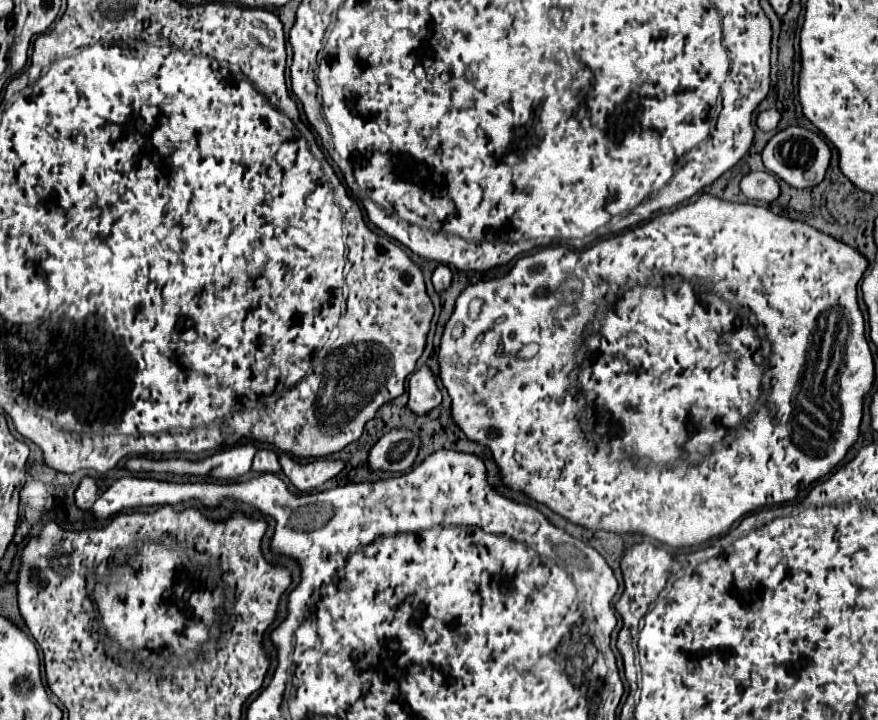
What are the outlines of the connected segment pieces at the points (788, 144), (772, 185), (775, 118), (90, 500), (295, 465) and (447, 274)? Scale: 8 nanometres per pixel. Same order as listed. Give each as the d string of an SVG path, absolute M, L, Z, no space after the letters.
M790 126L768 140L766 148L762 150L762 162L772 174L776 174L786 184L794 188L808 188L822 182L830 164L830 148L816 132L800 126Z
M750 172L742 176L740 190L752 202L772 202L778 198L778 180L768 172Z
M774 108L760 112L758 118L756 118L756 126L758 126L760 130L764 130L764 132L774 130L778 122L780 122L780 114L778 114L778 110L774 110Z
M84 478L76 490L76 506L80 510L90 510L98 498L98 488L92 478Z
M280 454L280 466L290 484L298 492L310 492L314 488L320 488L324 482L334 478L342 468L344 462L340 460L314 460L314 462L302 462L288 454Z
M438 266L432 274L432 284L434 284L436 292L446 290L450 286L450 282L452 282L452 270L448 266Z

